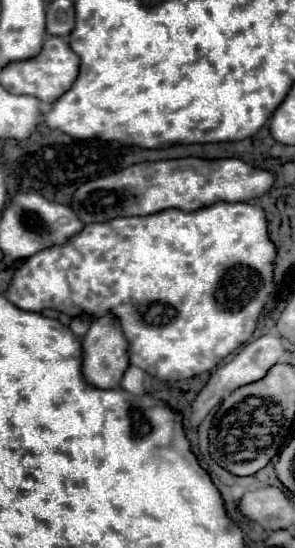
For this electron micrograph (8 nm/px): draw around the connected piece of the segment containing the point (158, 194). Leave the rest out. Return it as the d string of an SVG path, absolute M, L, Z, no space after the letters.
M179 158L161 162L133 164L111 176L97 178L77 188L71 208L85 222L107 222L119 216L147 216L167 208L179 208L193 212L215 202L249 202L269 194L275 182L275 174L269 170L253 168L239 158L203 160L203 158Z

